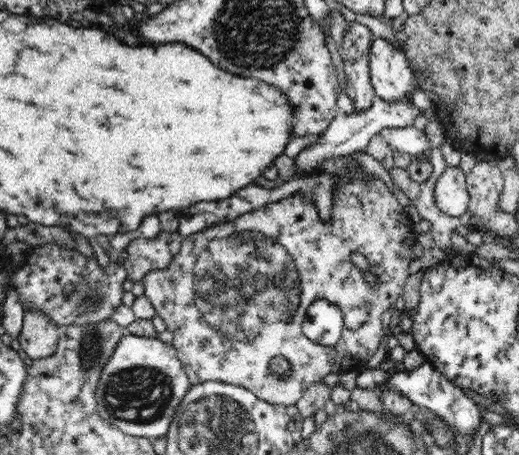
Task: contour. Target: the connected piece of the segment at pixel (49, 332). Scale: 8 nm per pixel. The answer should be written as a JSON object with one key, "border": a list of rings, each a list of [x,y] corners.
{"border":[[[25,308],[23,328],[21,334],[17,336],[18,349],[33,360],[53,356],[57,350],[61,331],[62,329],[53,324],[46,314],[32,308]]]}

